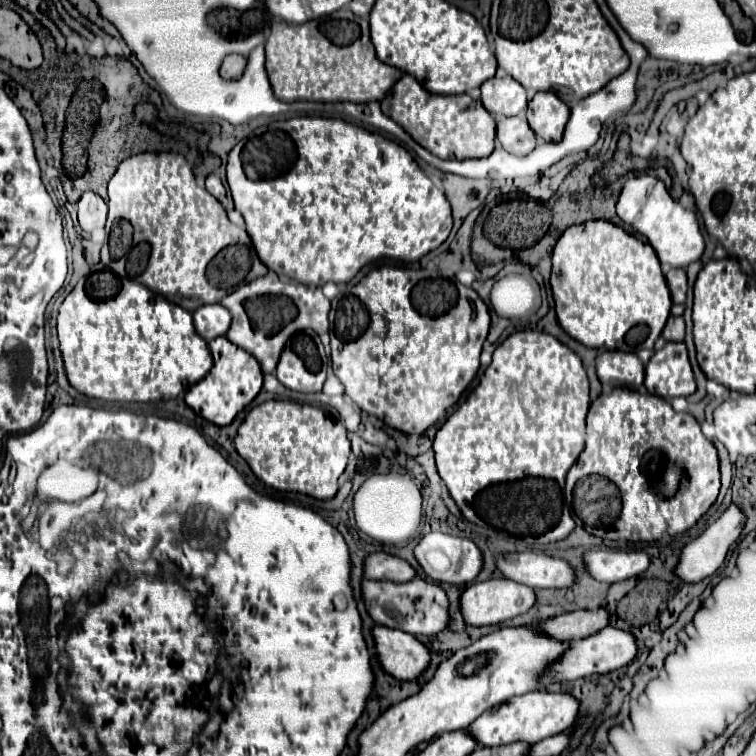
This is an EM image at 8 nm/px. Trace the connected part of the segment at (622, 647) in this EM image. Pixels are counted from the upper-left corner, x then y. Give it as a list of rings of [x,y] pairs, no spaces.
[[[605,627],[603,631],[587,637],[587,639],[579,639],[571,645],[569,651],[565,651],[565,655],[561,659],[557,659],[557,663],[553,663],[545,677],[543,677],[543,687],[555,681],[575,681],[579,677],[589,677],[595,673],[609,673],[615,669],[621,669],[625,665],[629,665],[637,655],[637,639],[635,635],[631,635],[629,631],[617,629],[617,627]]]

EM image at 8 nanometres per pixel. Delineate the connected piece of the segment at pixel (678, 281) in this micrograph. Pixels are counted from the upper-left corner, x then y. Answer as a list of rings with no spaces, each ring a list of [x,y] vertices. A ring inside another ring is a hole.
[[[671,269],[667,275],[667,285],[671,289],[673,303],[683,303],[687,295],[687,273],[685,269]]]

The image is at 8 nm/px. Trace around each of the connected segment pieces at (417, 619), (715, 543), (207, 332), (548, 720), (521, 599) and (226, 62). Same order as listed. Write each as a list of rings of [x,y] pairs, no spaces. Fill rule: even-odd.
[[[413,579],[407,583],[391,583],[391,581],[363,581],[363,599],[369,615],[377,625],[385,625],[391,629],[401,629],[411,635],[437,635],[451,623],[449,597],[441,585],[425,579]]]
[[[731,503],[727,507],[727,511],[715,521],[711,523],[697,539],[693,539],[691,543],[687,543],[681,551],[681,557],[679,557],[679,565],[675,569],[675,575],[683,581],[683,583],[697,583],[709,575],[713,575],[725,561],[727,557],[727,551],[731,547],[731,543],[735,543],[743,531],[743,523],[745,523],[745,513],[739,505]]]
[[[201,305],[193,313],[193,323],[197,333],[205,339],[211,341],[219,335],[225,335],[229,325],[231,325],[231,315],[223,305]]]
[[[545,689],[533,691],[521,697],[511,697],[509,701],[491,707],[483,715],[479,715],[471,725],[469,733],[481,743],[481,745],[505,745],[513,741],[527,741],[527,743],[539,743],[545,737],[551,737],[555,733],[565,731],[571,727],[575,717],[579,715],[579,699],[575,699],[569,693],[549,693]]]
[[[489,579],[483,583],[473,583],[469,589],[465,589],[465,593],[461,595],[461,613],[465,617],[465,621],[469,625],[481,627],[481,625],[497,625],[509,619],[515,619],[517,615],[527,613],[537,601],[537,593],[535,589],[527,587],[527,585],[519,585],[511,579]]]
[[[227,55],[223,59],[223,65],[221,65],[221,77],[223,79],[239,79],[243,75],[243,69],[247,65],[247,59],[243,55]]]

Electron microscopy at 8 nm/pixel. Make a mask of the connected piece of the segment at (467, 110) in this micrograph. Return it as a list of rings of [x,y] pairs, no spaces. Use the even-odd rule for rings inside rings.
[[[403,75],[385,103],[385,113],[395,119],[421,147],[427,147],[441,159],[487,157],[495,149],[497,125],[481,99],[471,95],[437,95],[429,93],[415,77]],[[395,91],[395,97],[393,97]]]

